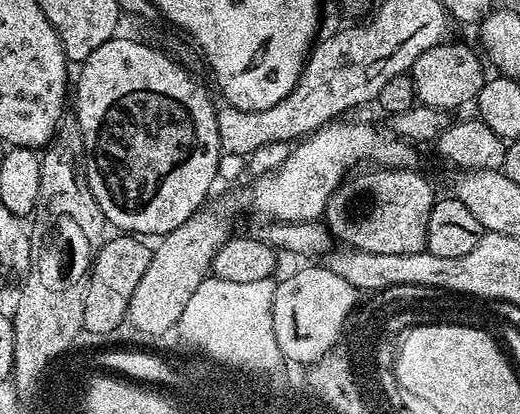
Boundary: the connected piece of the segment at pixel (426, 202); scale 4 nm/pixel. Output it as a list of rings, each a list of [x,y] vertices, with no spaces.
[[[371,168],[371,169],[368,169],[368,171],[369,171],[368,174],[361,175],[360,178],[357,179],[355,182],[356,194],[355,194],[355,199],[353,199],[351,202],[351,206],[347,206],[347,202],[345,199],[342,198],[342,196],[336,196],[332,198],[331,203],[327,206],[327,213],[325,215],[325,225],[327,229],[331,231],[332,235],[334,235],[334,237],[338,239],[338,241],[339,241],[339,238],[341,241],[343,241],[340,243],[346,244],[348,247],[350,247],[350,249],[353,249],[353,250],[364,250],[365,252],[385,252],[385,256],[401,256],[402,254],[412,254],[413,252],[421,252],[422,250],[426,250],[427,249],[427,229],[429,228],[429,212],[432,210],[432,208],[434,208],[437,201],[437,194],[434,194],[434,192],[431,191],[430,184],[427,183],[426,180],[423,179],[421,175],[411,174],[415,172],[408,172],[407,170],[389,170],[386,168]]]

